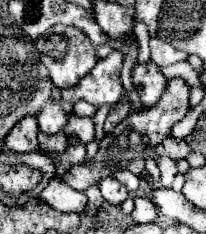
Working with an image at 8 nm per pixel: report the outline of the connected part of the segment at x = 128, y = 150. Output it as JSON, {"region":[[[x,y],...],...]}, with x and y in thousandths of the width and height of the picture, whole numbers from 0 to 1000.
{"region":[[[845,333],[825,342],[825,368],[806,376],[806,393],[786,402],[786,419],[738,453],[738,462],[709,462],[689,479],[660,479],[660,487],[631,487],[621,504],[602,504],[515,590],[495,590],[485,607],[485,641],[466,658],[466,675],[427,701],[427,684],[408,684],[398,701],[379,709],[350,709],[311,752],[301,769],[350,795],[359,812],[417,812],[427,795],[447,786],[476,786],[495,761],[515,761],[534,735],[553,726],[631,726],[641,744],[660,744],[670,761],[699,761],[699,701],[728,667],[748,667],[748,641],[757,624],[786,615],[786,598],[806,581],[825,581],[835,564],[835,538],[903,496],[913,479],[913,368],[893,359],[893,342],[874,333]]]}

